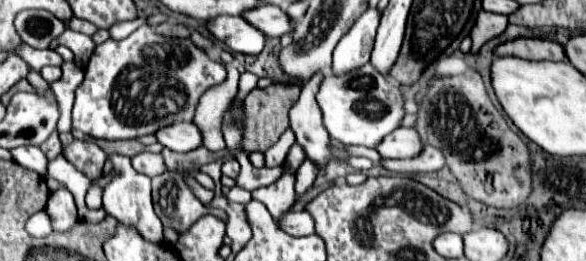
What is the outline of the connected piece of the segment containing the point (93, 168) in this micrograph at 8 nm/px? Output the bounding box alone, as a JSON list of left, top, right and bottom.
[62,140,106,180]

